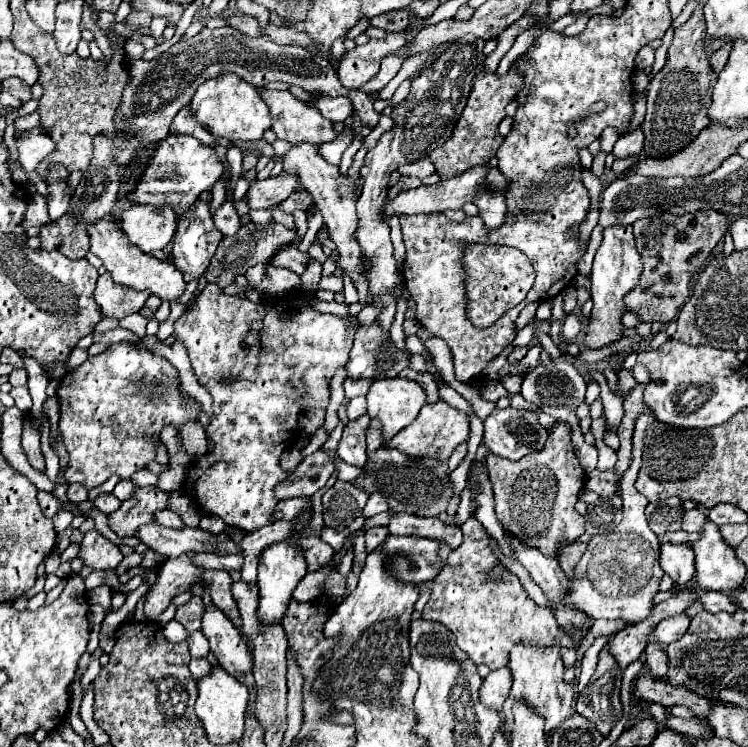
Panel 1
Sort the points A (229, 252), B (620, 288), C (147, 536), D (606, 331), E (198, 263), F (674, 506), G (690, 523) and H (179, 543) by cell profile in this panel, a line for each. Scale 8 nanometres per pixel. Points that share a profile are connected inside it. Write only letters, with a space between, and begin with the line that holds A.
A
B D
C H
E
F
G

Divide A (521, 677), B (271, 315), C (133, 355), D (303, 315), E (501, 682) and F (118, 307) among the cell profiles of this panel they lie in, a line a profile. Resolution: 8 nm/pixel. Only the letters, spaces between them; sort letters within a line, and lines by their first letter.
A
B D
C
E
F

